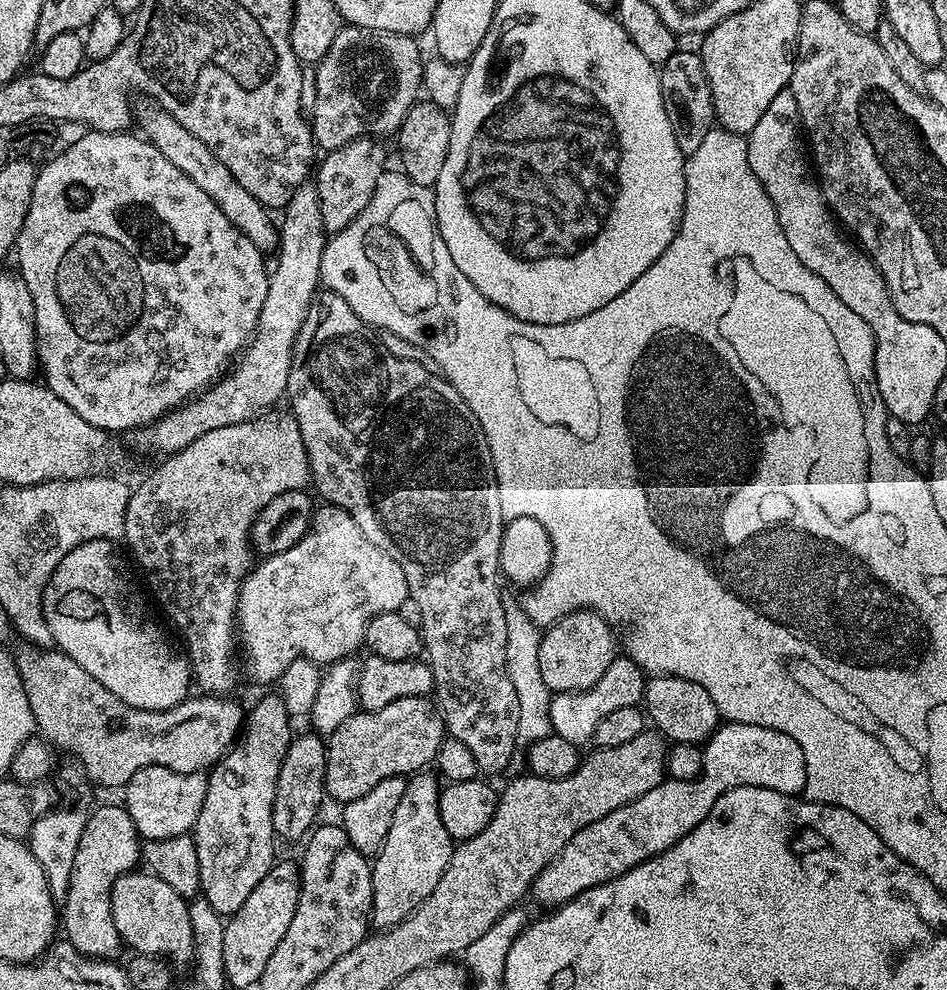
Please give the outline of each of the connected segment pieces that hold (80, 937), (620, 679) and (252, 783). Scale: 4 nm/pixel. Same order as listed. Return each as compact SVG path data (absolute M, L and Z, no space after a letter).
M119 803L104 804L95 813L89 815L86 830L82 830L82 842L78 842L78 854L74 854L74 870L70 870L70 886L66 898L62 902L62 932L67 943L72 944L84 956L92 956L96 960L112 960L122 949L122 941L114 926L114 914L110 906L110 894L114 882L127 872L133 871L142 860L142 837L137 832L128 811Z
M617 655L614 662L610 662L610 670L590 686L590 690L581 692L558 692L549 702L549 718L552 732L562 737L566 742L577 746L587 745L591 741L598 722L611 714L613 710L622 710L622 706L637 706L644 699L645 673L627 655Z
M279 694L264 696L246 712L244 727L238 737L238 743L225 752L223 758L212 765L207 773L206 802L202 802L202 810L198 814L198 822L194 829L194 839L198 850L198 874L200 875L200 892L202 897L224 918L232 915L250 898L254 886L266 878L271 870L274 857L277 855L278 837L274 830L274 798L278 786L278 774L282 758L286 758L286 750L294 735L293 717L289 716L286 706Z

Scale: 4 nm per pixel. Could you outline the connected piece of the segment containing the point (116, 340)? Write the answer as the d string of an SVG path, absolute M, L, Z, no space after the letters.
M128 130L123 132L85 131L84 136L78 138L78 142L67 145L63 150L60 150L64 152L58 153L45 168L41 167L36 174L36 181L30 194L28 213L22 222L22 230L16 240L14 249L14 260L16 256L17 262L20 263L17 264L18 271L22 274L22 278L26 278L26 286L30 286L30 298L34 306L34 322L36 323L36 358L39 371L42 373L43 383L47 384L50 390L54 390L54 394L58 394L58 398L62 398L62 402L66 402L66 406L70 406L70 410L74 410L74 414L78 414L78 418L86 418L86 422L90 422L90 426L101 428L109 434L124 431L127 433L129 430L151 424L153 420L157 420L159 416L163 416L166 412L171 412L173 408L179 408L181 404L191 400L193 396L203 392L205 388L212 387L221 376L225 375L230 362L235 361L240 353L244 351L259 325L262 302L266 302L266 286L270 275L269 265L264 265L265 253L254 246L246 238L246 234L239 232L230 222L230 218L226 218L226 214L222 214L222 210L218 210L218 206L214 206L214 198L210 198L210 194L206 194L206 190L199 188L195 182L190 182L190 178L186 178L186 174L182 174L182 170L178 170L178 166L174 166L174 162L170 162L170 158L164 157L149 140L145 140L139 135L136 135L137 137L131 136L132 134Z

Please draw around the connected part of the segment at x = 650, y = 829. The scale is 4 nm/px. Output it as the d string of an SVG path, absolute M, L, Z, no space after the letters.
M721 723L716 733L703 745L704 765L697 780L665 779L664 783L654 786L642 798L624 804L618 810L606 814L606 818L598 818L598 822L590 822L557 856L542 870L536 881L532 883L531 895L536 896L540 904L559 906L570 902L578 894L590 890L594 886L604 884L607 880L617 880L634 866L662 854L674 842L678 842L698 822L702 822L710 814L716 799L726 790L734 790L738 786L758 786L759 788L773 788L787 796L803 793L806 786L806 762L802 754L802 746L790 738L790 734L775 732L772 728L763 728L753 724Z

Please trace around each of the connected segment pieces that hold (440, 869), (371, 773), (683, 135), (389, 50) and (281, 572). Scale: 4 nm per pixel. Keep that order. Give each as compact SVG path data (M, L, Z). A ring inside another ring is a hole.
M416 774L408 780L406 794L402 794L402 802L394 810L386 842L374 856L370 920L380 930L393 928L424 902L438 886L438 878L442 878L452 857L454 841L440 817L441 781L435 775L424 775L428 774Z
M428 696L418 698L398 698L398 702L390 702L390 706L382 706L382 710L366 712L357 710L338 730L327 737L328 757L326 758L326 778L324 790L329 797L340 800L341 805L348 804L354 798L362 798L362 794L370 794L378 782L386 782L386 778L395 776L411 777L435 761L438 746L446 738L444 717L435 701Z
M678 50L670 54L670 58L666 58L664 64L659 65L658 71L662 86L662 102L666 106L666 118L670 118L670 126L674 130L674 142L678 142L678 150L682 150L686 158L694 154L694 150L698 150L702 138L710 134L716 119L712 91L710 82L706 78L704 63L699 51Z
M355 26L341 27L338 38L334 38L334 46L330 46L330 50L326 50L326 58L322 58L319 64L315 65L316 93L314 93L313 96L311 93L310 96L312 138L325 153L330 153L336 148L346 146L352 140L359 140L368 137L384 138L380 136L395 137L397 133L399 133L402 122L406 118L406 114L412 108L413 104L417 103L418 97L421 95L424 82L425 57L423 55L420 56L420 48L416 45L416 42L418 42L416 36L403 36L402 34L394 34L393 32L375 32L369 28L358 28Z
M331 506L320 507L313 511L312 525L308 527L308 533L298 543L290 546L290 550L282 550L282 554L263 557L240 584L234 628L238 633L239 643L240 640L244 643L244 668L248 671L249 678L257 680L260 684L275 685L279 681L280 675L286 670L286 666L290 666L290 662L295 660L313 660L318 665L327 666L336 660L349 659L353 655L352 651L364 644L366 626L373 618L378 614L398 612L400 605L409 595L406 574L402 574L402 566L398 566L398 562L394 562L394 558L390 558L390 554L386 554L386 550L378 550L378 546L374 546L374 542L370 542L370 538L366 538L366 534L362 534L362 530L358 530L358 522L354 522L354 518L350 518L350 514L346 514L346 510Z

